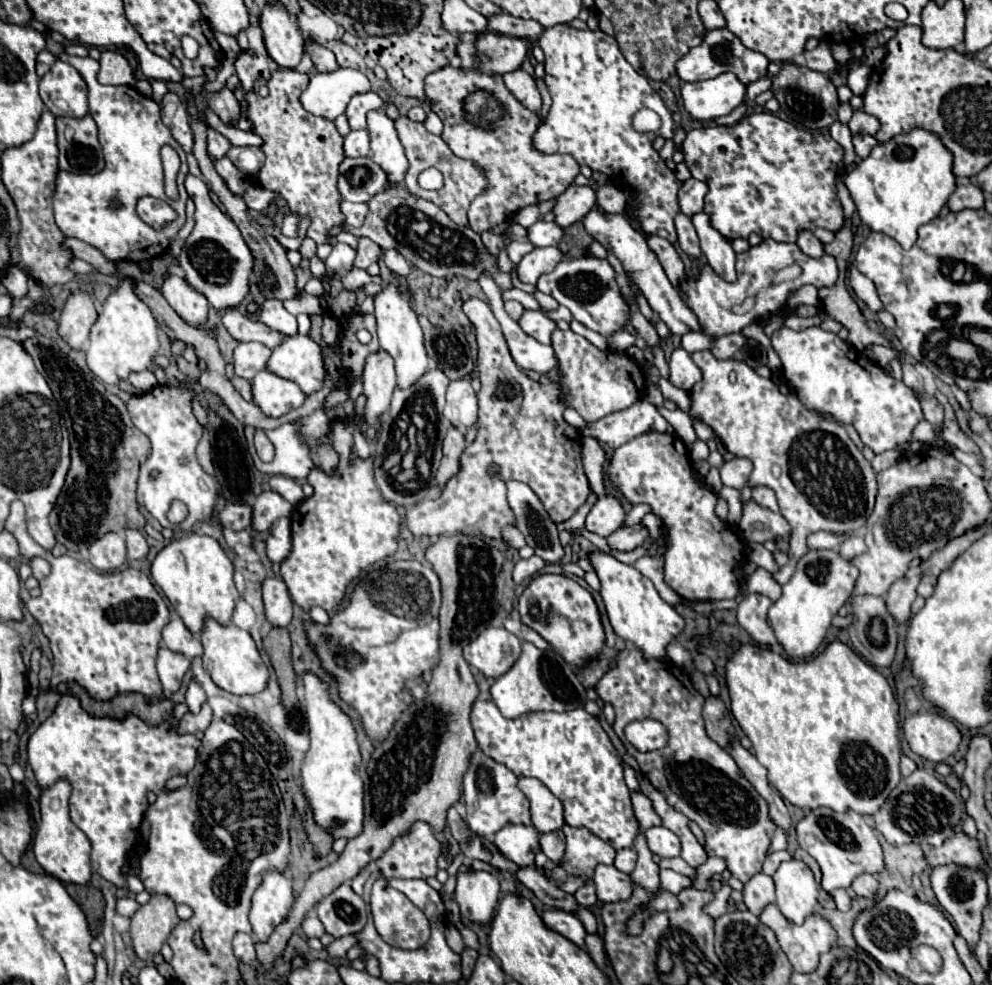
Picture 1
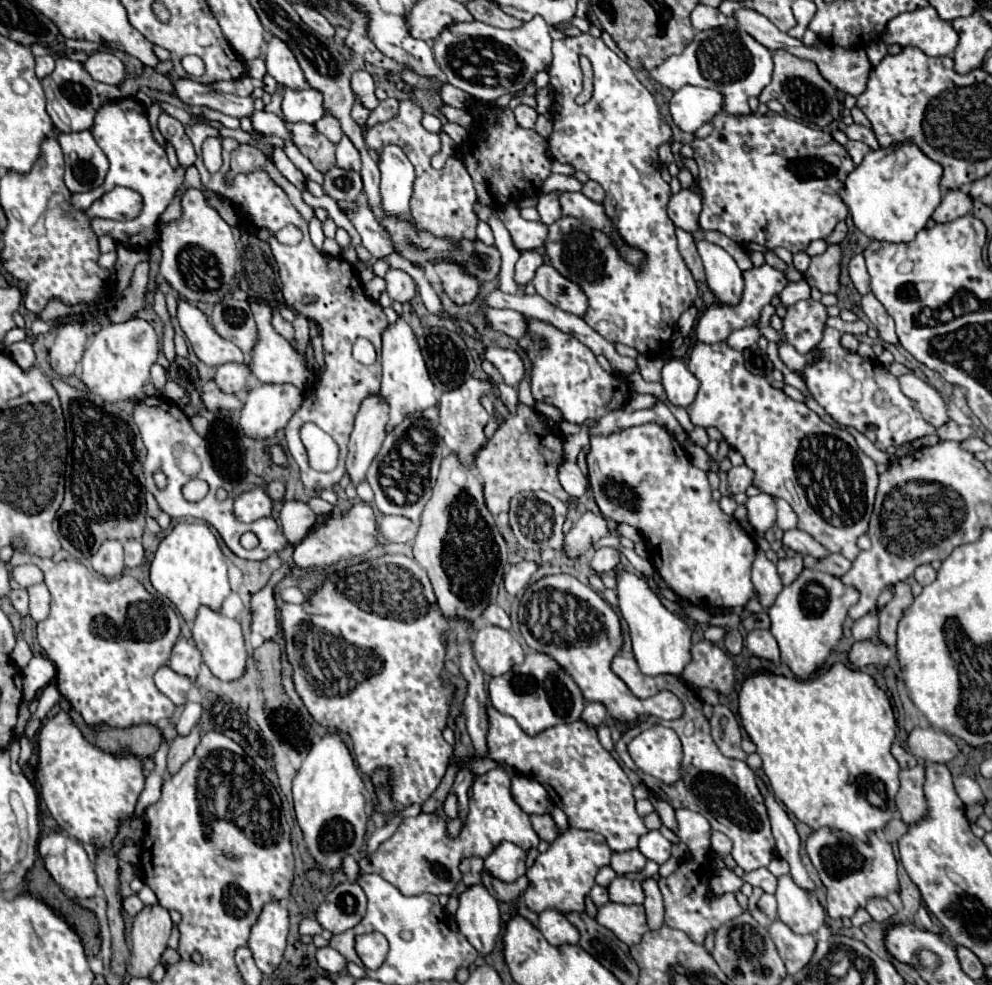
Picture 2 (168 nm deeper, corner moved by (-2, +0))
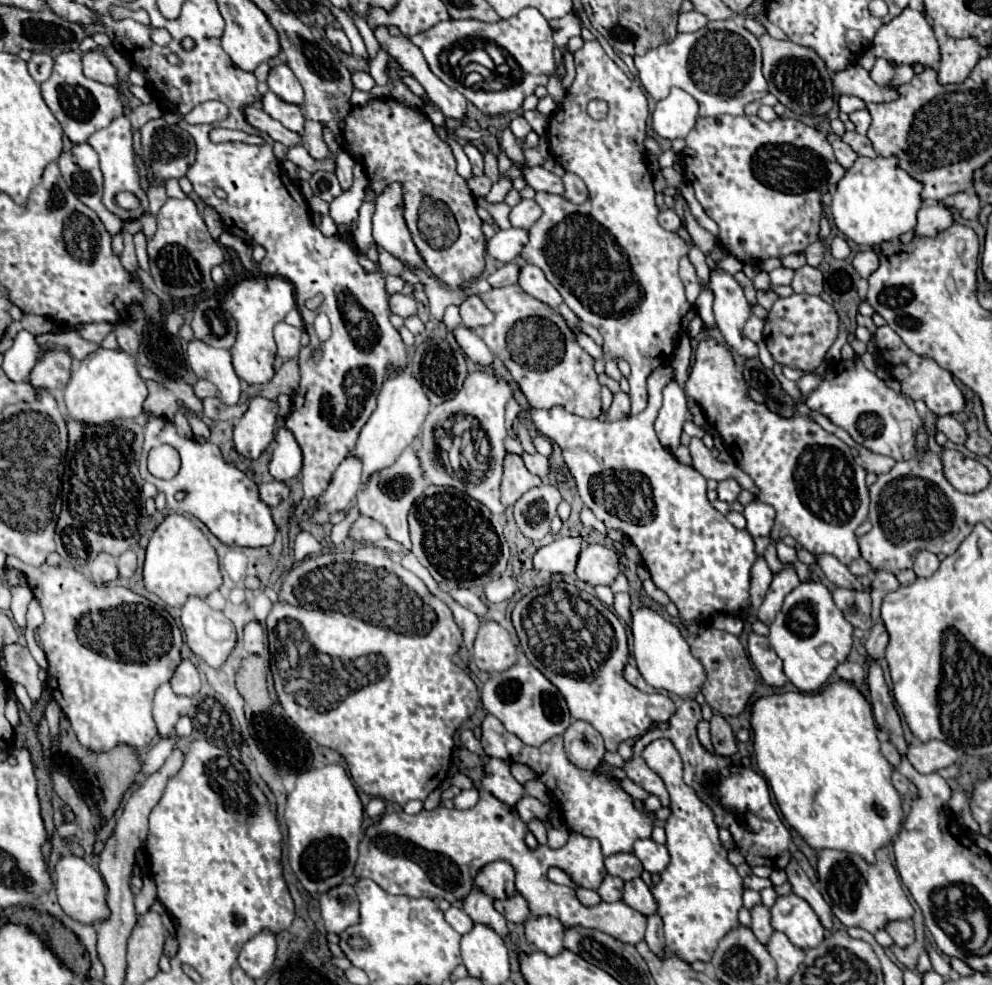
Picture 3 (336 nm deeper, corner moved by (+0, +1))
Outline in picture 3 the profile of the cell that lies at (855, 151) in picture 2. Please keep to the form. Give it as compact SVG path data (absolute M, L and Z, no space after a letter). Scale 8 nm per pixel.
M836 138L836 140L832 142L832 148L834 148L834 154L836 154L836 160L838 160L842 166L846 166L846 168L850 168L850 166L854 164L854 160L858 158L858 154L856 154L848 144L844 144L840 138Z

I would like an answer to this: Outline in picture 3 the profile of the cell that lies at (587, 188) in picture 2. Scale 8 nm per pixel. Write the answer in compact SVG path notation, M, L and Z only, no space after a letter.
M566 172L562 176L562 182L564 182L564 188L566 188L566 198L574 204L584 204L588 200L588 188L586 184L582 182L582 178L578 178L576 174L570 174Z

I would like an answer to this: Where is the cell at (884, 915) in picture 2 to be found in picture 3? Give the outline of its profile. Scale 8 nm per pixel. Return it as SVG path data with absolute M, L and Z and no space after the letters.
M892 920L892 922L886 924L884 930L890 934L890 938L894 940L894 944L898 944L898 946L902 946L902 948L914 942L914 928L912 928L912 924L908 924L908 922Z

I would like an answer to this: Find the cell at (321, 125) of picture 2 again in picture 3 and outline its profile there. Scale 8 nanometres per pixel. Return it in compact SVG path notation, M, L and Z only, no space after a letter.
M308 120L306 122L306 134L304 134L304 140L306 140L306 146L308 146L308 152L314 160L324 160L330 156L330 148L324 140L324 132L322 132L322 126Z

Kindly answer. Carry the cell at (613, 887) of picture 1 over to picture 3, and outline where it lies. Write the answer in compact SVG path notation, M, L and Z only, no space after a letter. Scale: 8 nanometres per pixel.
M632 878L628 882L624 882L624 894L622 894L622 902L628 904L630 908L638 910L644 916L650 916L652 912L658 910L650 888L642 882L642 878Z

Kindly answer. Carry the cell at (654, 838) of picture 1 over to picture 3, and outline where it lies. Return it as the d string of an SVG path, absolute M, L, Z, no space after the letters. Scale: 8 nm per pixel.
M646 838L646 840L636 840L634 844L634 854L638 856L638 860L642 862L644 870L652 872L652 874L660 874L668 862L670 862L670 856L668 856L668 850L666 846L662 844L656 844L654 840Z

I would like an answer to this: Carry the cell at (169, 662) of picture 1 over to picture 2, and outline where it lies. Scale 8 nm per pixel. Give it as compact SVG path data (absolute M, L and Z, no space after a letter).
M160 667L154 675L154 683L160 693L164 693L176 707L188 701L188 691L192 689L190 679L174 673L170 667Z

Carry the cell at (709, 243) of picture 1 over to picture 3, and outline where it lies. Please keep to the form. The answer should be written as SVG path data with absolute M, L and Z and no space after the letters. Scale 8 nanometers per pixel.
M714 266L710 268L710 278L706 280L706 288L714 296L714 316L724 336L724 342L732 348L732 352L744 358L758 356L756 344L744 338L742 334L742 328L750 318L750 308L744 298L742 286L734 280L732 274Z

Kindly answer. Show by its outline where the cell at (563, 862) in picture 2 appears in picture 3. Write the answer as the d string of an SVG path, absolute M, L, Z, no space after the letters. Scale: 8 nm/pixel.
M478 788L478 792L478 804L468 810L448 810L438 806L414 816L408 816L406 812L384 814L360 840L360 856L354 866L354 876L374 880L388 894L404 894L410 898L426 896L432 900L444 898L454 904L470 892L474 876L484 864L508 860L516 870L516 890L526 898L532 916L556 916L564 928L596 928L626 944L636 944L644 938L644 914L628 908L624 902L598 904L590 908L582 906L574 888L558 886L546 876L549 868L555 866L566 870L578 886L596 890L600 880L606 876L604 854L598 840L572 832L562 848L554 850L548 845L539 845L536 850L530 850L524 844L528 826L520 820L520 816L516 816L516 808L506 806L484 788Z

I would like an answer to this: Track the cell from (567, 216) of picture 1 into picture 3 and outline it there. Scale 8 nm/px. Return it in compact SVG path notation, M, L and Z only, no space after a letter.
M520 200L510 212L510 222L512 226L532 228L532 224L540 220L540 216L542 216L542 208L538 206L536 200Z

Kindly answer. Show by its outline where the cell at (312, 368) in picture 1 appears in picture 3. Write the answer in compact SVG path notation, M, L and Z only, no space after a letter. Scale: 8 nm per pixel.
M254 278L242 280L224 296L224 306L236 314L238 320L238 336L232 346L232 364L240 380L248 384L266 384L274 376L274 360L276 360L276 344L272 336L272 328L284 320L284 316L296 308L294 288L284 278Z

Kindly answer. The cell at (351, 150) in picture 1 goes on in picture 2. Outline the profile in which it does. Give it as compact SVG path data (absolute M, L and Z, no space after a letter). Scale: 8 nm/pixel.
M342 137L342 141L336 145L336 167L346 171L360 169L360 155L354 149L354 145L348 141L348 137Z

